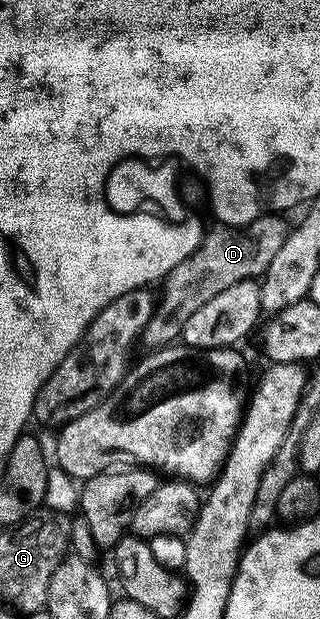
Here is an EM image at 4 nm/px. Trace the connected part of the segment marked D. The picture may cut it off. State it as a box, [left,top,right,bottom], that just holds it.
[148,212,290,347]

